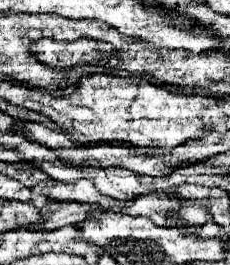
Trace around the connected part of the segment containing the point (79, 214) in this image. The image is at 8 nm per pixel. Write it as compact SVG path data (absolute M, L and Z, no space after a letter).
M67 202L61 206L61 210L51 212L47 216L47 230L57 230L69 224L79 224L87 218L89 210L105 210L105 208L97 208L91 204L77 204L77 202Z

